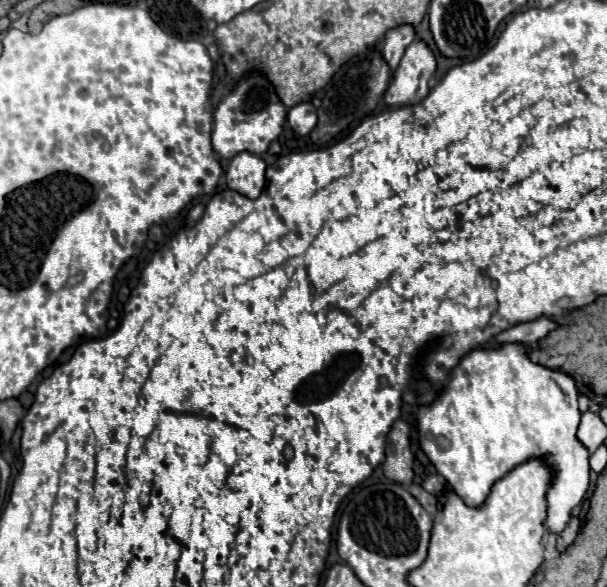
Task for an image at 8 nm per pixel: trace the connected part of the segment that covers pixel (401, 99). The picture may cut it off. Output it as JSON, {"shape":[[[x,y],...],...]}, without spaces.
{"shape":[[[416,38],[402,56],[398,70],[392,74],[392,82],[386,90],[384,102],[398,106],[422,102],[430,90],[428,80],[434,72],[436,72],[434,52],[424,40]]]}

